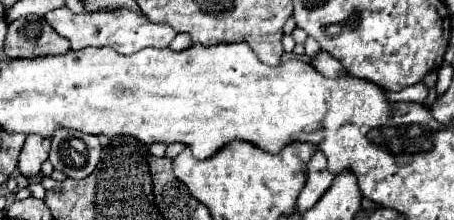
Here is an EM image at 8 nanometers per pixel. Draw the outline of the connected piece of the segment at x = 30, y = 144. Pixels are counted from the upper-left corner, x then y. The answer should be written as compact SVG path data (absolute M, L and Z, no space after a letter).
M27 135L21 155L19 155L19 171L25 177L37 175L41 169L41 163L49 157L49 149L51 149L51 137Z

